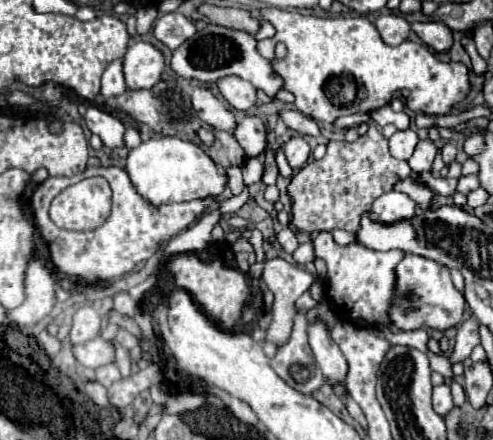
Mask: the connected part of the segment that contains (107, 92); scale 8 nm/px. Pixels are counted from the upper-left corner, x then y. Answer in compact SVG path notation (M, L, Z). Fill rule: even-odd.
M114 60L102 74L102 88L100 94L104 98L116 98L126 92L124 74L122 74L122 60Z

